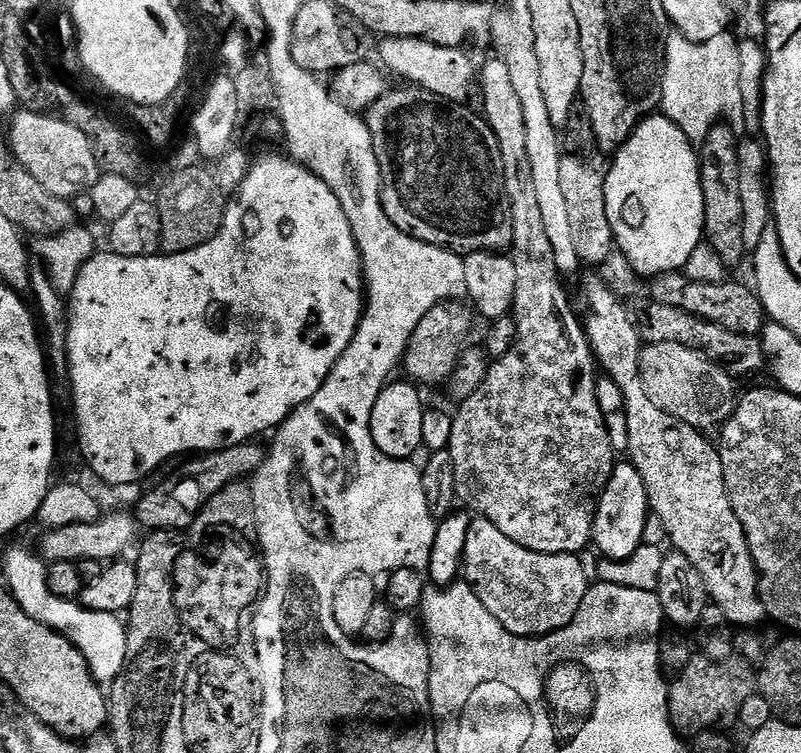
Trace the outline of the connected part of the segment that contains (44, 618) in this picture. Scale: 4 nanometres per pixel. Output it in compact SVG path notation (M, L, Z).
M12 548L5 554L3 583L12 597L20 603L22 610L26 610L30 618L34 618L34 622L50 626L74 646L78 646L94 678L102 686L110 686L122 674L126 662L128 629L125 621L117 613L95 612L84 608L76 600L58 598L58 594L54 594L48 585L48 564L33 552L28 548Z

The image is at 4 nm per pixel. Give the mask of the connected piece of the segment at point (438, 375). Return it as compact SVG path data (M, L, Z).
M463 299L447 300L434 306L434 310L430 310L426 318L418 322L418 330L414 330L402 361L403 371L408 371L409 381L420 386L443 385L452 377L458 358L469 343L468 335L472 332L472 314L474 316L473 309Z

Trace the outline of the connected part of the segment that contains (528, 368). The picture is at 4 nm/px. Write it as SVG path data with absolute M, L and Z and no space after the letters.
M503 59L488 60L484 69L479 69L478 84L480 80L480 92L484 95L484 108L482 115L492 128L494 138L498 138L498 150L502 154L502 170L506 178L506 190L512 203L512 221L514 222L514 238L510 249L514 271L518 277L518 290L514 305L514 319L516 322L516 341L514 346L505 356L499 357L489 367L486 374L486 382L470 394L470 398L459 401L452 417L452 429L450 430L450 442L446 451L454 462L454 482L456 483L456 498L461 505L476 511L475 515L482 520L494 522L506 538L518 542L518 546L526 546L526 550L534 550L542 554L580 554L584 547L592 544L592 527L596 517L596 505L600 502L600 496L604 492L606 482L610 482L610 474L616 469L618 453L613 450L610 442L610 434L606 430L606 422L602 418L602 410L598 406L598 394L596 393L596 381L598 379L598 365L595 356L592 355L592 345L588 343L588 333L585 325L576 317L572 304L568 301L568 292L564 289L562 274L554 262L554 246L550 246L550 237L546 235L546 225L542 222L542 213L538 207L536 187L534 187L534 174L530 167L530 157L526 150L526 118L522 118L522 102L518 102L518 93L514 90L510 79L510 70L506 70Z

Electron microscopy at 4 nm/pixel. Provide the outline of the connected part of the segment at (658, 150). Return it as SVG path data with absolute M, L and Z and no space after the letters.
M662 114L644 120L632 137L611 157L612 169L604 178L606 218L610 218L615 247L628 259L628 264L640 276L655 278L667 272L679 272L690 262L690 254L705 239L704 199L700 181L700 161L697 149L682 134L682 130Z

